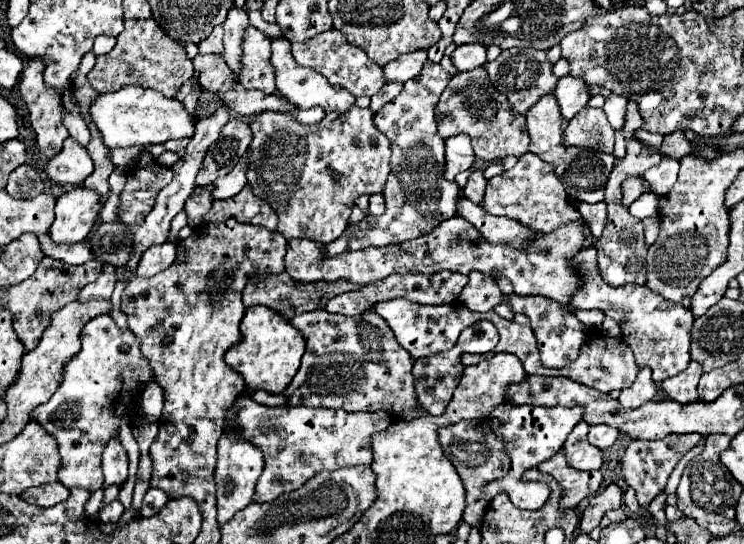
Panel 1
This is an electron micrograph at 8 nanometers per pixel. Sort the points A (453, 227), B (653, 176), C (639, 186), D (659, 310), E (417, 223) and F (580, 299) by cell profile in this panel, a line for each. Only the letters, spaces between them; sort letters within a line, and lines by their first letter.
A
B
C
D F
E

